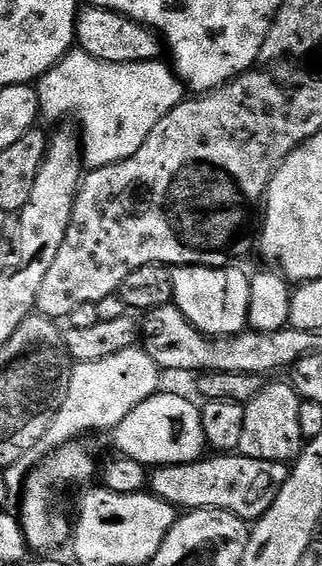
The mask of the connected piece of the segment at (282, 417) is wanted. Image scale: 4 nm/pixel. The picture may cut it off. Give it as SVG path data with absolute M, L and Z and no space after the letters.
M268 381L253 400L245 403L245 424L241 424L241 444L238 453L253 460L292 463L304 448L305 439L301 432L301 404L303 399L290 381Z

